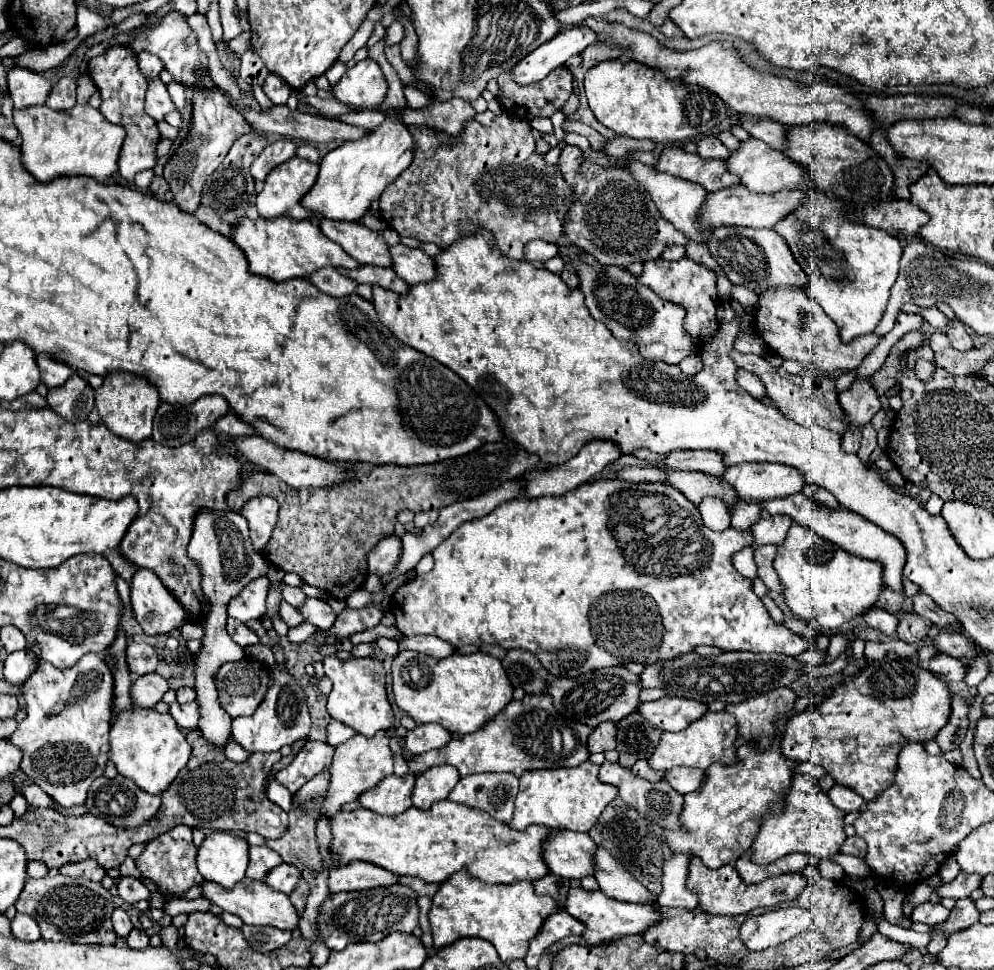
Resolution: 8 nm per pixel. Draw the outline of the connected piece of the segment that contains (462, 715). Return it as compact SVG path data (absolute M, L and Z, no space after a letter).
M404 650L392 662L392 688L398 708L410 718L418 724L440 724L452 734L480 730L506 708L514 692L500 660L482 652L468 656L452 654L450 658L436 660L432 656Z

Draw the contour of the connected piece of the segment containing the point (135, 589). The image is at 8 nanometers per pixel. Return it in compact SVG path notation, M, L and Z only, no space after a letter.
M146 568L136 570L130 582L130 600L134 616L148 636L166 634L186 622L186 610L158 582L158 576Z

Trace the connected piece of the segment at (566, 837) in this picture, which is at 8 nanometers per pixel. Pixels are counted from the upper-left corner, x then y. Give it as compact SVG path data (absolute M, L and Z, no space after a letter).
M556 832L556 834L550 834L544 844L542 844L542 858L548 866L550 872L554 872L556 876L562 876L562 878L584 878L584 876L592 876L594 874L594 854L596 850L596 844L594 840L588 836L588 834L580 834L580 832Z

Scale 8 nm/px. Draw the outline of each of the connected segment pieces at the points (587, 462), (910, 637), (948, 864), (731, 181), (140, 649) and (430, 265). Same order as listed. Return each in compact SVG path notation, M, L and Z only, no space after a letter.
M594 440L588 442L578 456L574 456L570 462L564 462L562 466L552 466L550 470L538 470L538 474L530 474L530 490L526 490L524 498L538 498L538 496L562 496L574 488L578 488L580 484L586 484L588 480L592 480L594 474L602 472L608 464L616 462L622 456L620 448L614 446L614 442L610 440Z
M914 612L900 614L900 624L898 624L898 638L904 642L918 642L922 640L930 630L930 622L920 618Z
M954 856L946 858L946 862L942 862L942 866L940 866L940 870L938 870L938 874L944 878L944 882L954 880L954 878L958 876L958 872L960 872L960 866L958 866L958 862L956 862Z
M676 146L664 148L654 168L676 178L700 184L706 192L716 192L738 184L738 176L730 174L722 160L706 160L698 154L688 154Z
M130 642L126 646L126 664L128 664L130 674L134 678L138 678L138 676L144 676L144 674L150 674L156 670L158 654L150 644Z
M402 244L390 246L392 256L392 270L402 278L406 284L420 284L428 282L436 276L436 264L434 260L424 254L420 248L408 248Z

